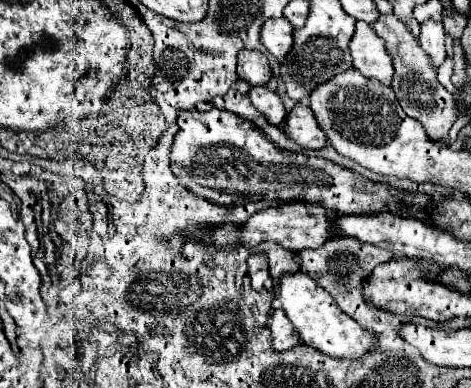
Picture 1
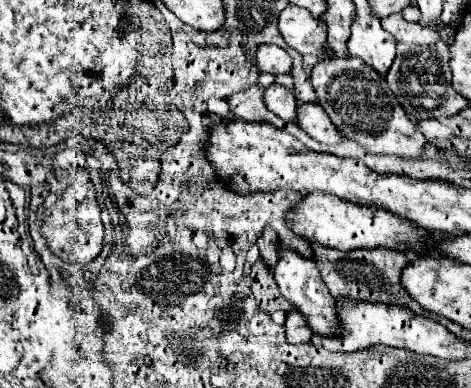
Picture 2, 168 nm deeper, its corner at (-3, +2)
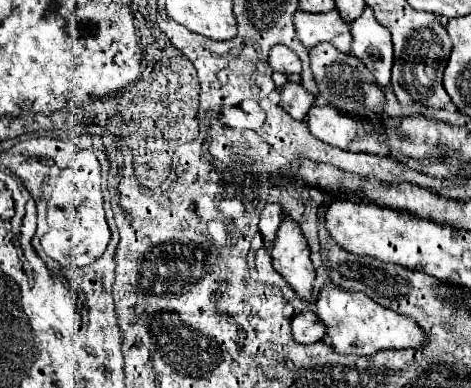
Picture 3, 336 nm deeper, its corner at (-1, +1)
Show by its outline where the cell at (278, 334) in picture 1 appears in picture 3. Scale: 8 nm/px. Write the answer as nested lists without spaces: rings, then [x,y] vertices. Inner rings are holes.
[[[314,311],[310,313],[298,313],[292,319],[292,333],[294,339],[298,339],[298,343],[316,343],[326,335],[326,327],[324,323],[320,323],[318,315]]]

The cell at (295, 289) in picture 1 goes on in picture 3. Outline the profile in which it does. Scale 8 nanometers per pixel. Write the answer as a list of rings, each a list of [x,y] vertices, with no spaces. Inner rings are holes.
[[[284,217],[278,227],[272,245],[272,263],[274,269],[292,285],[298,297],[312,297],[312,283],[316,273],[310,261],[310,247],[300,225],[288,217]]]

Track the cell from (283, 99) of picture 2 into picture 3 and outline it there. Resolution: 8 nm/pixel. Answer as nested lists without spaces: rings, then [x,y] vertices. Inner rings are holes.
[[[286,83],[280,89],[280,95],[282,95],[282,107],[284,107],[284,111],[290,117],[298,119],[298,121],[306,119],[310,107],[316,101],[316,97],[306,87],[302,87],[300,83]]]

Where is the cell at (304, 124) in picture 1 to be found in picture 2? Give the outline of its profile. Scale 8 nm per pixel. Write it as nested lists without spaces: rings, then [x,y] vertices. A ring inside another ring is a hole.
[[[300,104],[296,112],[296,124],[316,142],[320,144],[336,144],[340,142],[338,130],[332,126],[330,118],[318,104]]]

